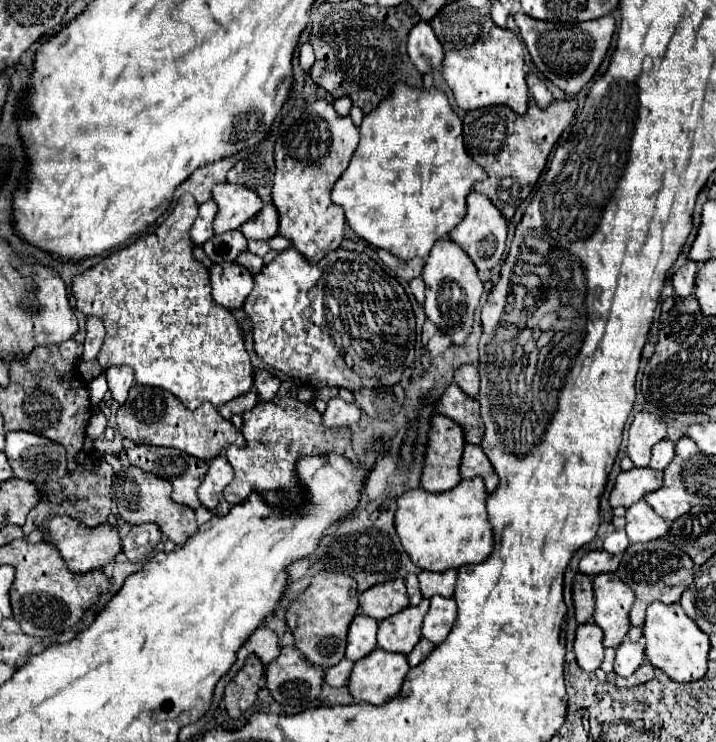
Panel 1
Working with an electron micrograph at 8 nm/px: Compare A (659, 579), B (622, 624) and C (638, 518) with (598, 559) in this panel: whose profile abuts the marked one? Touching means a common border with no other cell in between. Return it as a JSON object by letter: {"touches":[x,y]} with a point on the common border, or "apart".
{"A":{"touches":[617,564]},"B":{"touches":[602,573]},"C":"apart"}

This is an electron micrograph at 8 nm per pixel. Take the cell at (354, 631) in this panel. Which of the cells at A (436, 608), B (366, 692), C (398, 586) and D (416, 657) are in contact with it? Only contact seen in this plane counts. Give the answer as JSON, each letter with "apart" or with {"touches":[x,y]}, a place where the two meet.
{"A":"apart","B":{"touches":[364,655]},"C":{"touches":[369,616]},"D":"apart"}

